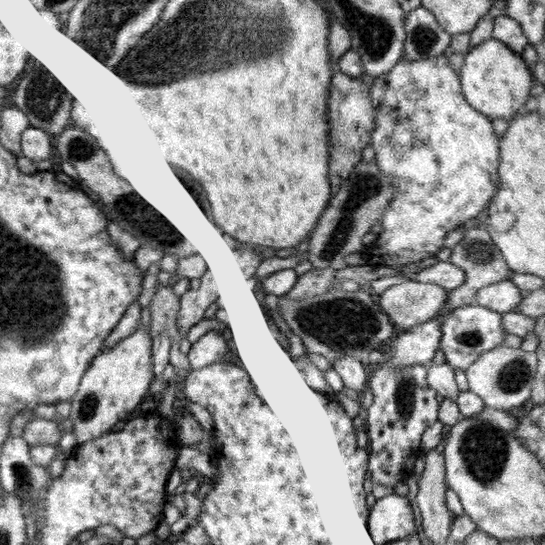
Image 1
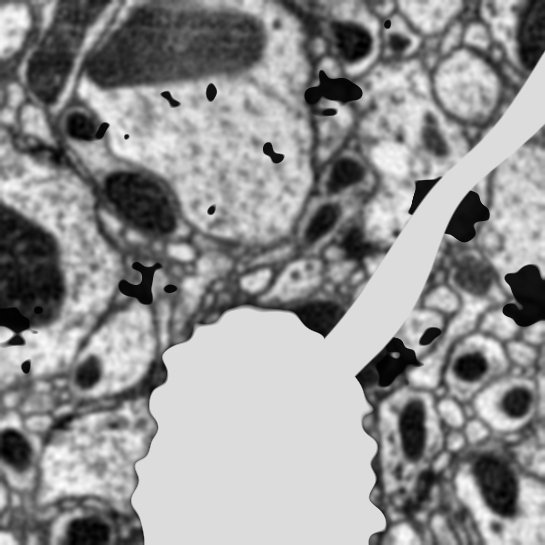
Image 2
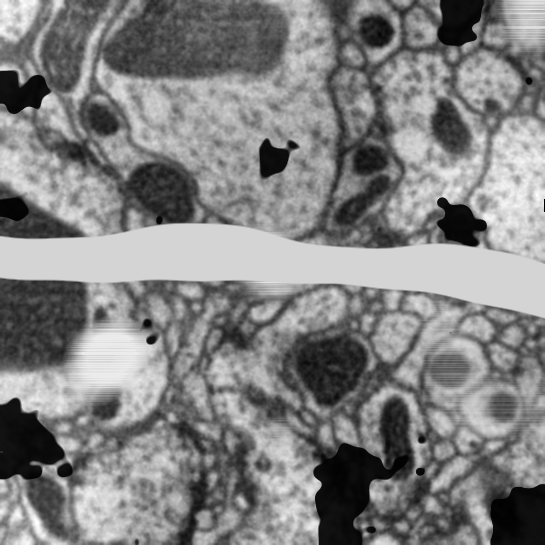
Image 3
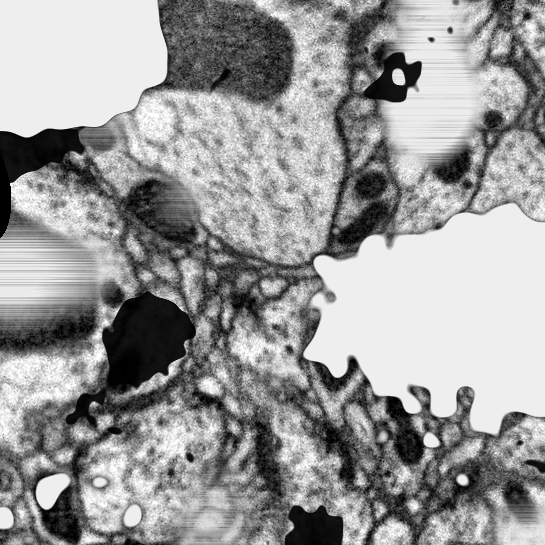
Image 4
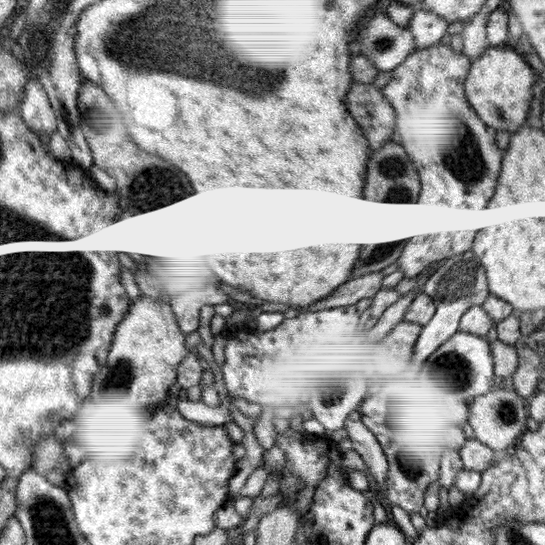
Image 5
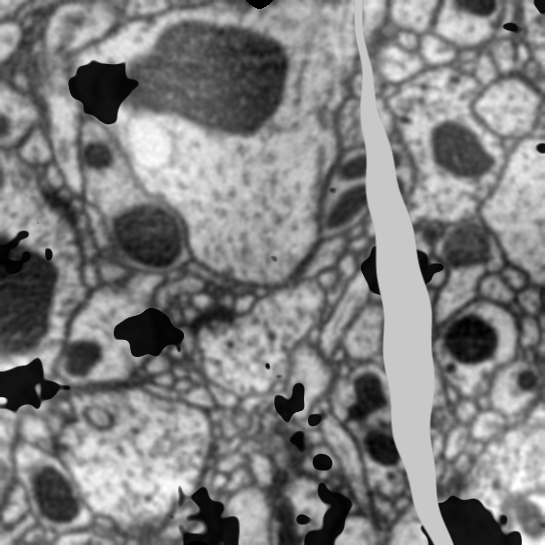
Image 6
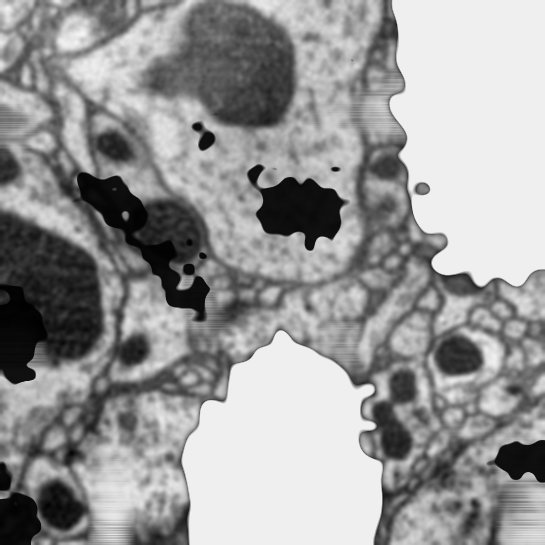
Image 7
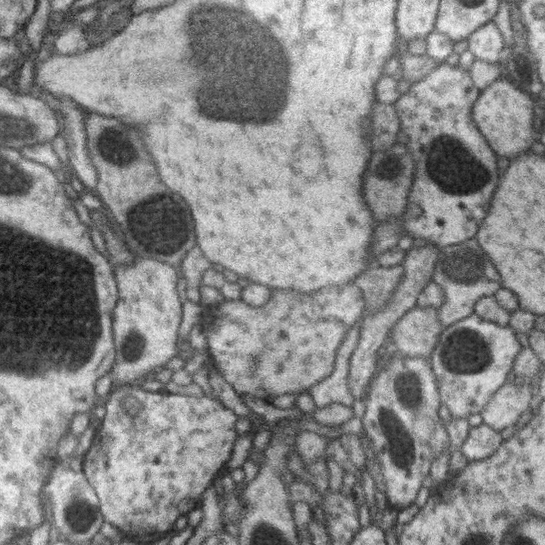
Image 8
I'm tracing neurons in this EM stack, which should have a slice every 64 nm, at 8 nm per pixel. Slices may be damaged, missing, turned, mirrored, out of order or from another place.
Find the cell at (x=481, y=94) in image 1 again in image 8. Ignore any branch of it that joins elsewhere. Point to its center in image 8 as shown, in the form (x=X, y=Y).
(x=504, y=113)

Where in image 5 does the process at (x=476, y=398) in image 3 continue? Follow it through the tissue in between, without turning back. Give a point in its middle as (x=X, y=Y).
(x=495, y=422)

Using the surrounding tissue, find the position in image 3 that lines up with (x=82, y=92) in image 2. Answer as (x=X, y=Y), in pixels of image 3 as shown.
(x=97, y=80)

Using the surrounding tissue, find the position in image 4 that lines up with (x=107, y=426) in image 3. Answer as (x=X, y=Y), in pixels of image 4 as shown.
(x=117, y=405)

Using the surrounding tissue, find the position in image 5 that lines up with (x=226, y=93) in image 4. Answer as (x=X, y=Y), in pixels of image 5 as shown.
(x=224, y=83)

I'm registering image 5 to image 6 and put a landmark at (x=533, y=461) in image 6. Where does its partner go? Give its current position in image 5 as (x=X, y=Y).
(x=531, y=497)

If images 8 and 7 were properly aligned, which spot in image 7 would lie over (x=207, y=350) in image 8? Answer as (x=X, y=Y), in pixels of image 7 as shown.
(x=217, y=351)

